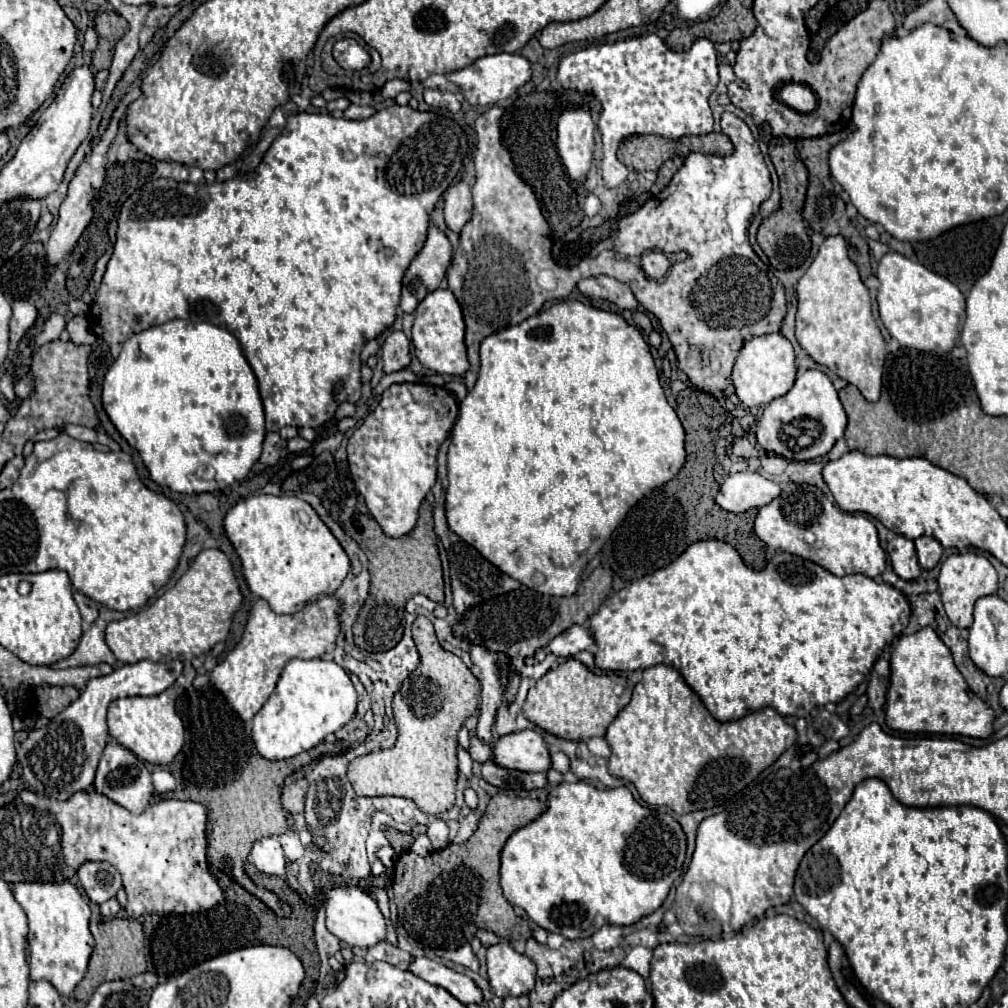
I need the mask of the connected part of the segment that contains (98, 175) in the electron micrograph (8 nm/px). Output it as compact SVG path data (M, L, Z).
M133 84L133 86L129 88L129 92L125 94L125 98L123 98L123 100L119 102L119 106L115 108L113 118L111 118L107 130L101 134L99 142L93 146L93 150L91 150L91 152L83 158L83 162L77 166L75 176L73 176L71 182L69 182L69 194L67 194L65 202L61 204L59 220L57 220L57 222L53 224L53 228L51 228L51 238L49 238L49 244L47 244L47 258L49 258L51 264L61 262L61 260L73 250L73 246L75 246L77 240L79 240L79 236L83 234L83 230L85 230L87 224L91 222L91 218L93 218L93 200L97 198L97 194L99 194L99 190L103 188L103 182L105 182L105 164L107 164L109 146L111 146L111 142L115 140L115 136L117 136L117 128L119 128L121 118L125 116L127 106L129 106L133 100L137 100L139 96L141 96L141 88L139 88L139 84Z

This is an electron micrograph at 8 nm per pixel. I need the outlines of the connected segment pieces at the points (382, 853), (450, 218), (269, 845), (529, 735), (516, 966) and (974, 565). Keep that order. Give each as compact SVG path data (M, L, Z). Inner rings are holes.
M383 846L383 848L377 850L377 858L383 862L385 868L393 868L399 856L397 856L397 852L391 846Z
M461 180L447 188L443 194L443 216L445 224L453 232L461 232L463 226L471 220L473 202L471 202L471 188Z
M275 836L261 838L259 842L255 842L249 860L265 874L273 874L273 876L285 874L285 864L287 864L285 852Z
M521 730L501 736L493 744L493 758L501 766L523 772L545 772L551 768L551 754L543 736L535 730Z
M499 942L487 950L487 972L489 972L491 990L499 998L523 996L535 988L535 964L525 954L515 952L507 942Z
M963 552L963 554L951 554L943 564L939 572L939 594L945 606L945 612L949 620L959 628L969 628L973 624L973 604L981 596L989 596L997 592L997 572L993 564L975 552Z

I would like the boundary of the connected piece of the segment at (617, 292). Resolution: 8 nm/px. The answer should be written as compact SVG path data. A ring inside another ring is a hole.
M589 276L583 278L577 288L591 300L609 300L613 304L617 304L621 310L637 310L639 302L635 298L635 294L631 292L631 288L611 276Z

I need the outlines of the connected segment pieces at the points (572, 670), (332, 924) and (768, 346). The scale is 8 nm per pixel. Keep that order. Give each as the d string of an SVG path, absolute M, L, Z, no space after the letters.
M567 658L529 690L523 714L557 738L587 740L591 736L605 736L611 720L631 700L631 692L633 684L625 676L597 676L583 662Z
M357 886L333 888L325 894L325 910L327 910L327 928L341 942L349 946L369 948L385 940L385 918L377 906L377 902Z
M783 334L755 336L743 346L735 362L735 368L733 368L735 394L749 408L767 406L771 400L785 396L793 388L795 376L797 376L797 368L795 368L795 352L791 342Z

